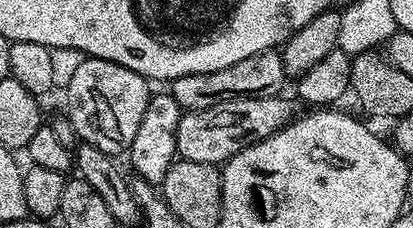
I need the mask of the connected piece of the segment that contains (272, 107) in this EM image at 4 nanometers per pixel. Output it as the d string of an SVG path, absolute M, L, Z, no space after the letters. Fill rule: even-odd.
M262 96L261 98L235 98L222 100L210 108L189 110L181 113L176 133L176 152L185 162L220 166L231 160L238 152L255 142L274 136L282 127L297 117L298 109L285 96Z

